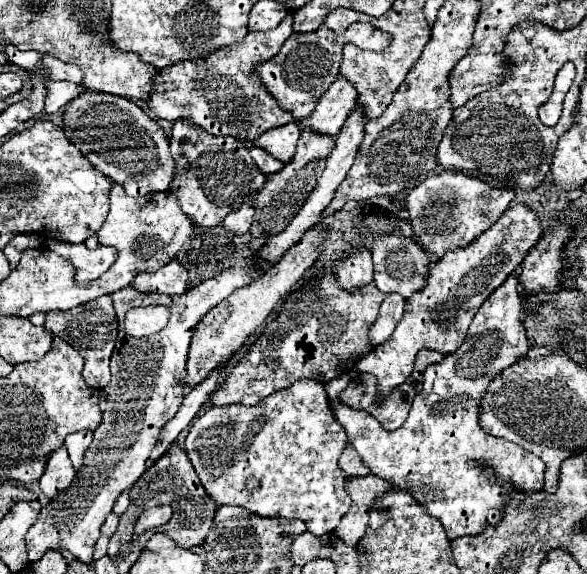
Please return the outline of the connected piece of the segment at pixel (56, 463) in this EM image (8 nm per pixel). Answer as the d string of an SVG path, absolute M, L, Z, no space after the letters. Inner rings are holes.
M62 445L54 453L50 453L44 475L40 477L40 489L48 499L54 499L74 481L74 477L76 477L76 469L72 467L66 447Z

